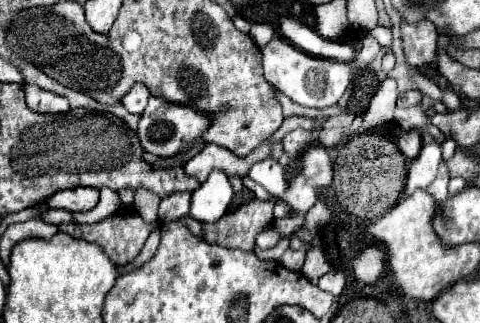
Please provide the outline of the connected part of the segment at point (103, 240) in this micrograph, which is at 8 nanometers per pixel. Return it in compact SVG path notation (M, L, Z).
M134 211L118 213L104 221L92 223L92 225L62 223L58 227L62 233L68 233L68 235L84 239L88 243L100 245L102 251L110 257L110 261L116 267L122 267L122 265L128 265L134 261L134 257L144 247L148 235L150 235L150 229L152 229Z

